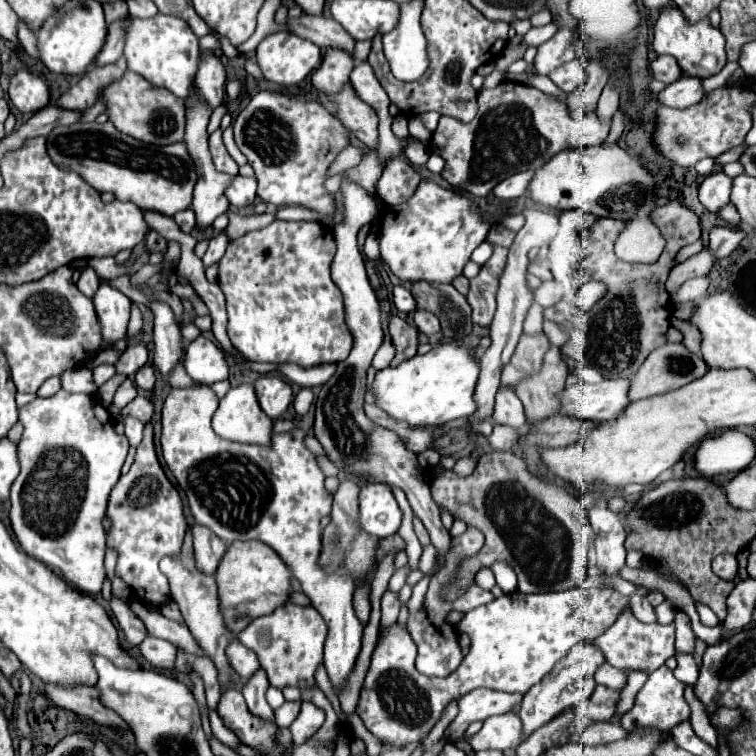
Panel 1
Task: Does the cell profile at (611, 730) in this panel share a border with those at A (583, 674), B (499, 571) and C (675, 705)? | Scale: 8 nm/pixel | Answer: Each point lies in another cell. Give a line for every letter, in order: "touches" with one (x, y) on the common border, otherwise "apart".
A: apart
B: apart
C: touches (623, 726)

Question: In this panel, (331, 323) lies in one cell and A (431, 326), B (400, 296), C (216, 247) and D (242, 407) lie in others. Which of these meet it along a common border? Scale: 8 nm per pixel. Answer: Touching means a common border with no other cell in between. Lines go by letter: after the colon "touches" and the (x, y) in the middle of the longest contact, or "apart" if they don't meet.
A: apart
B: apart
C: touches (224, 253)
D: apart

